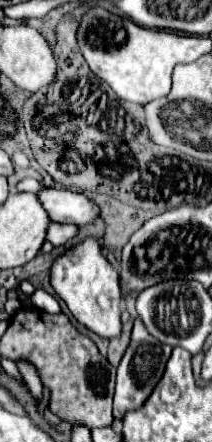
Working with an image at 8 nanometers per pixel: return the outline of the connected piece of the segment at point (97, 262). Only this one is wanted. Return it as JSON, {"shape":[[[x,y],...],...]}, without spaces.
{"shape":[[[87,238],[83,244],[77,244],[67,254],[59,256],[51,268],[51,286],[63,298],[73,318],[95,332],[101,338],[119,338],[121,336],[121,284],[119,272],[103,256],[99,242]]]}

